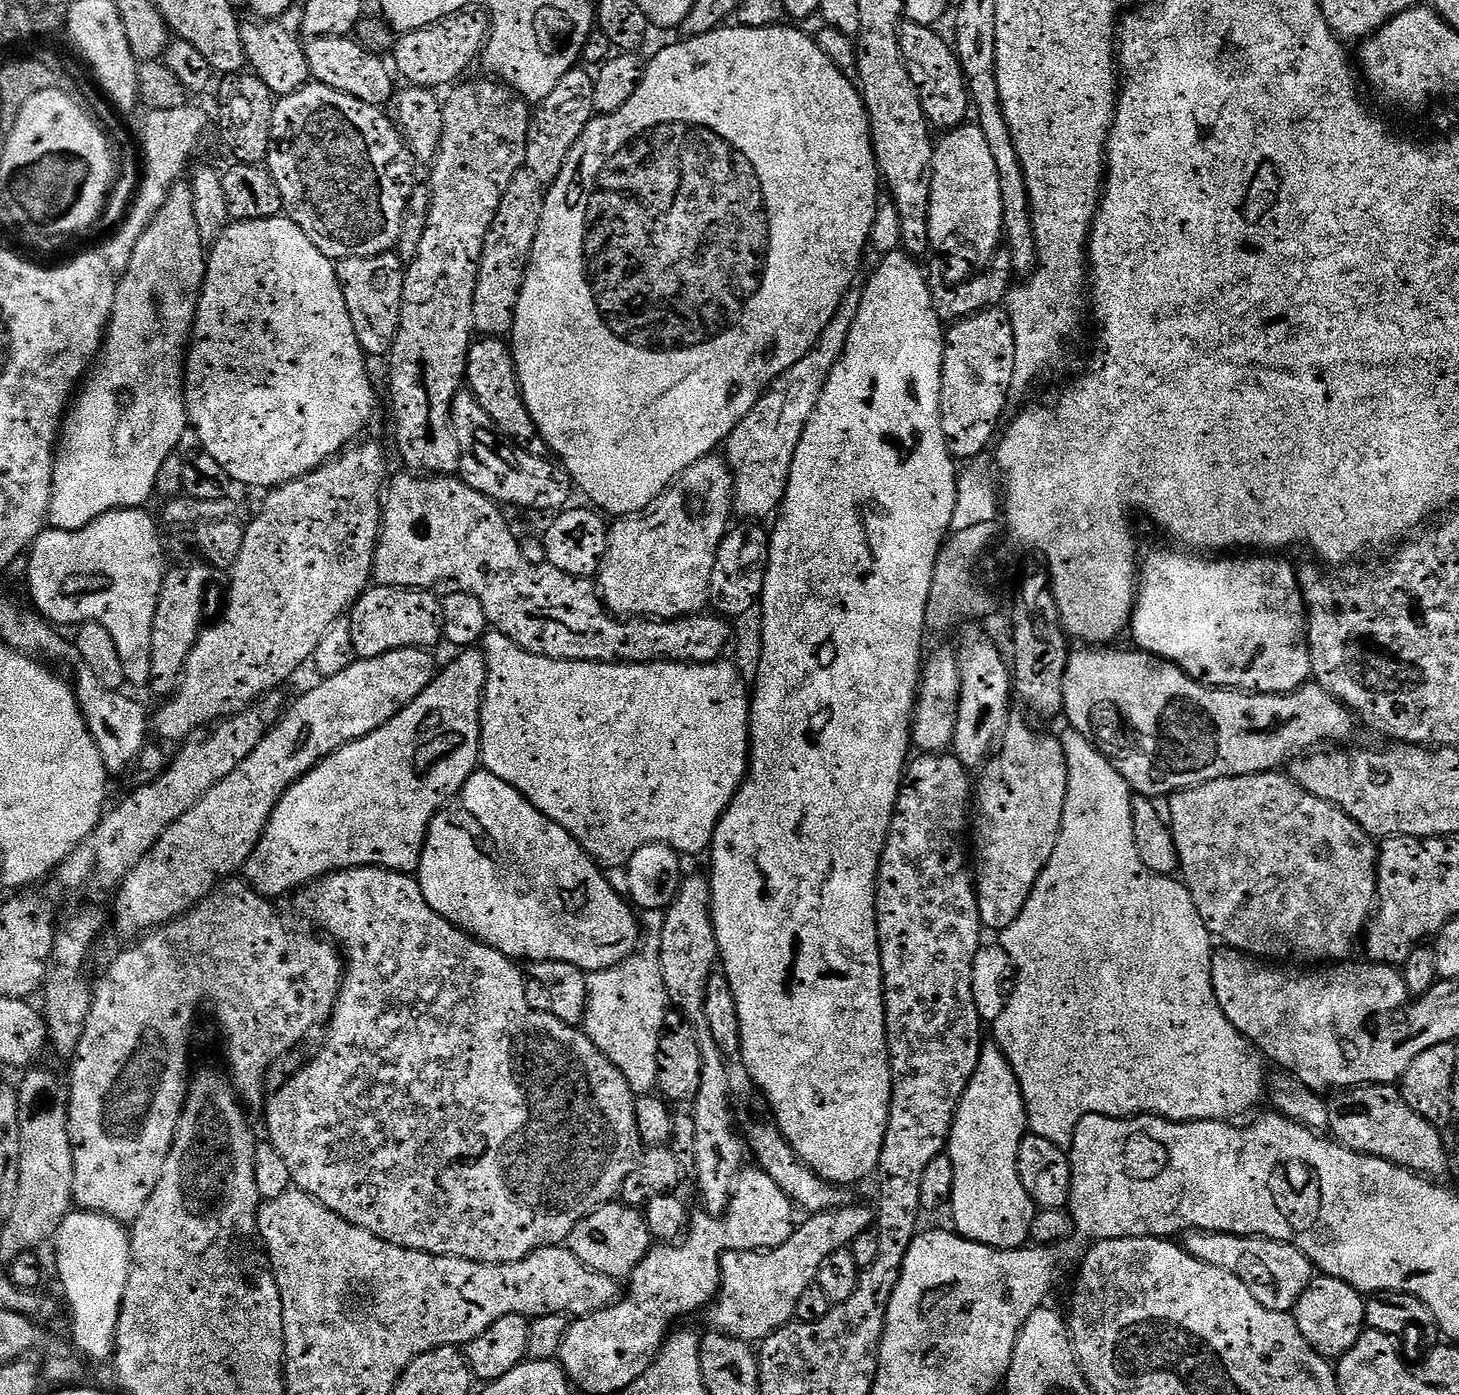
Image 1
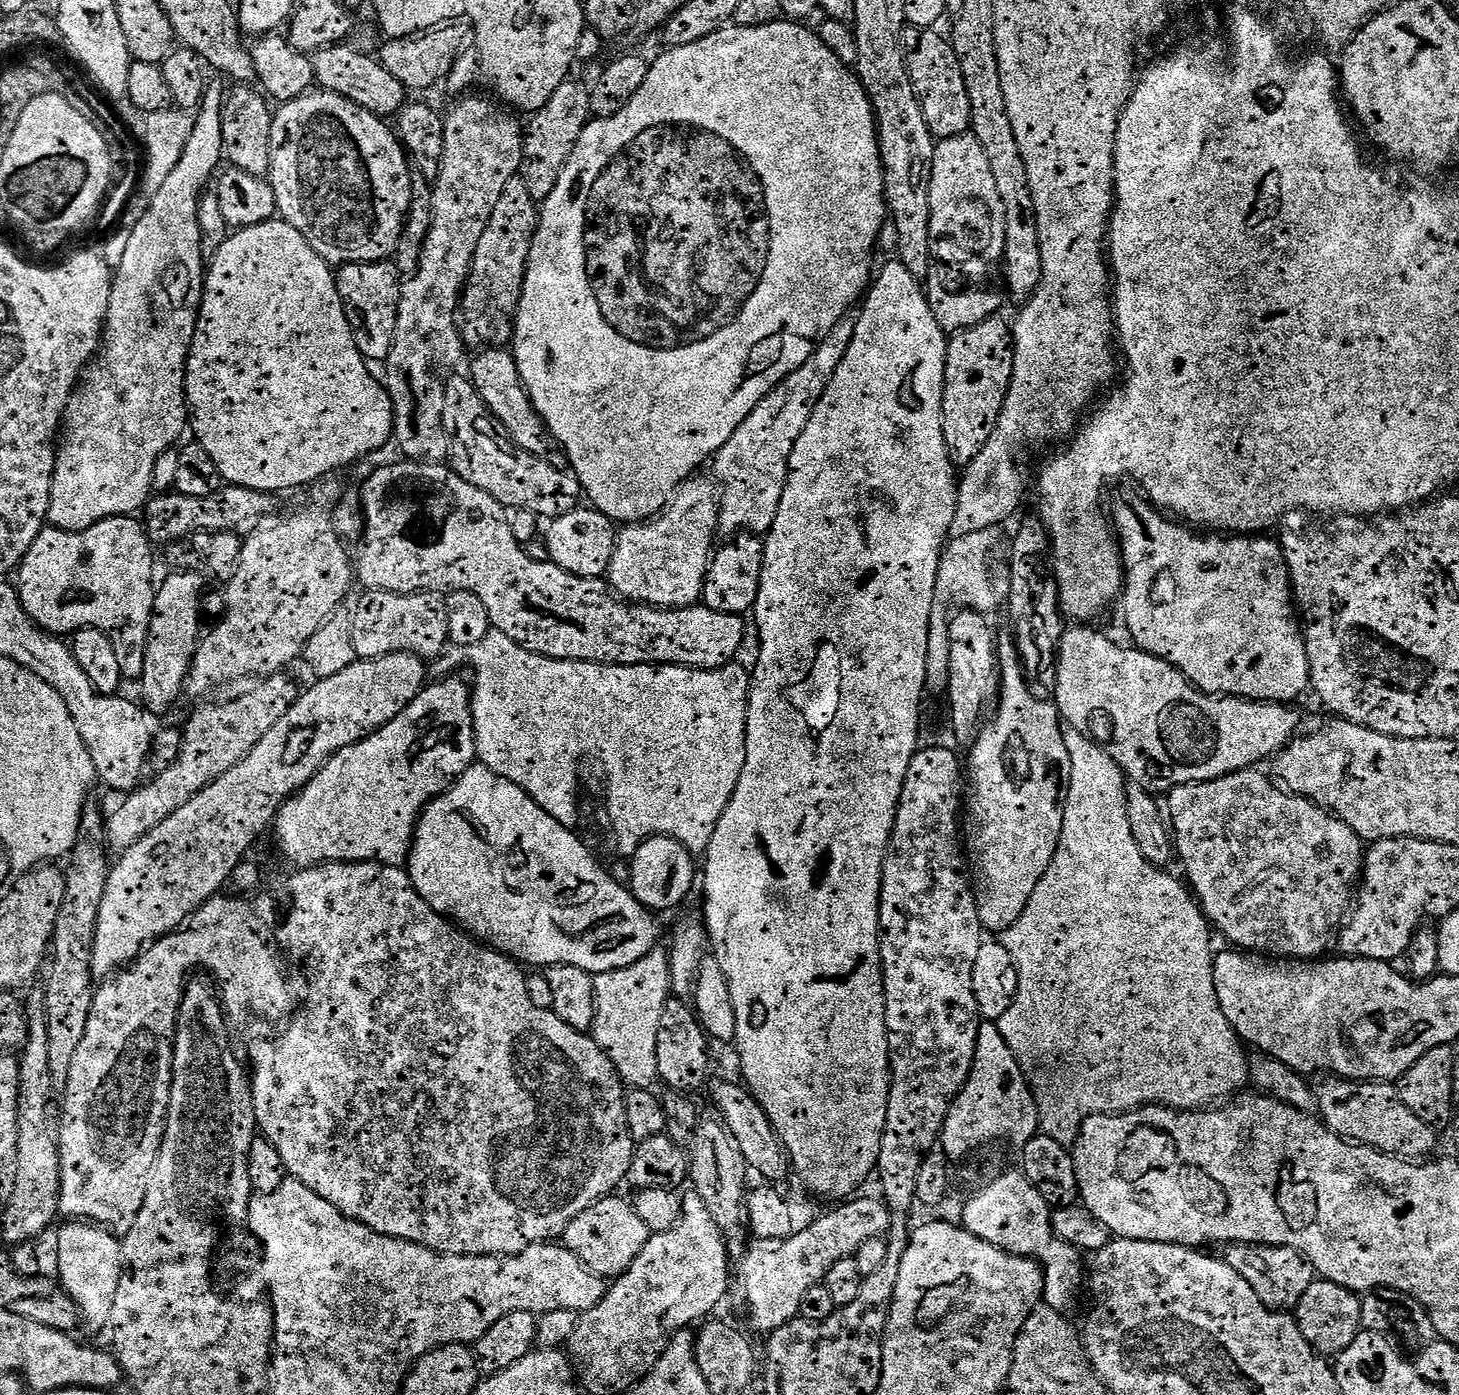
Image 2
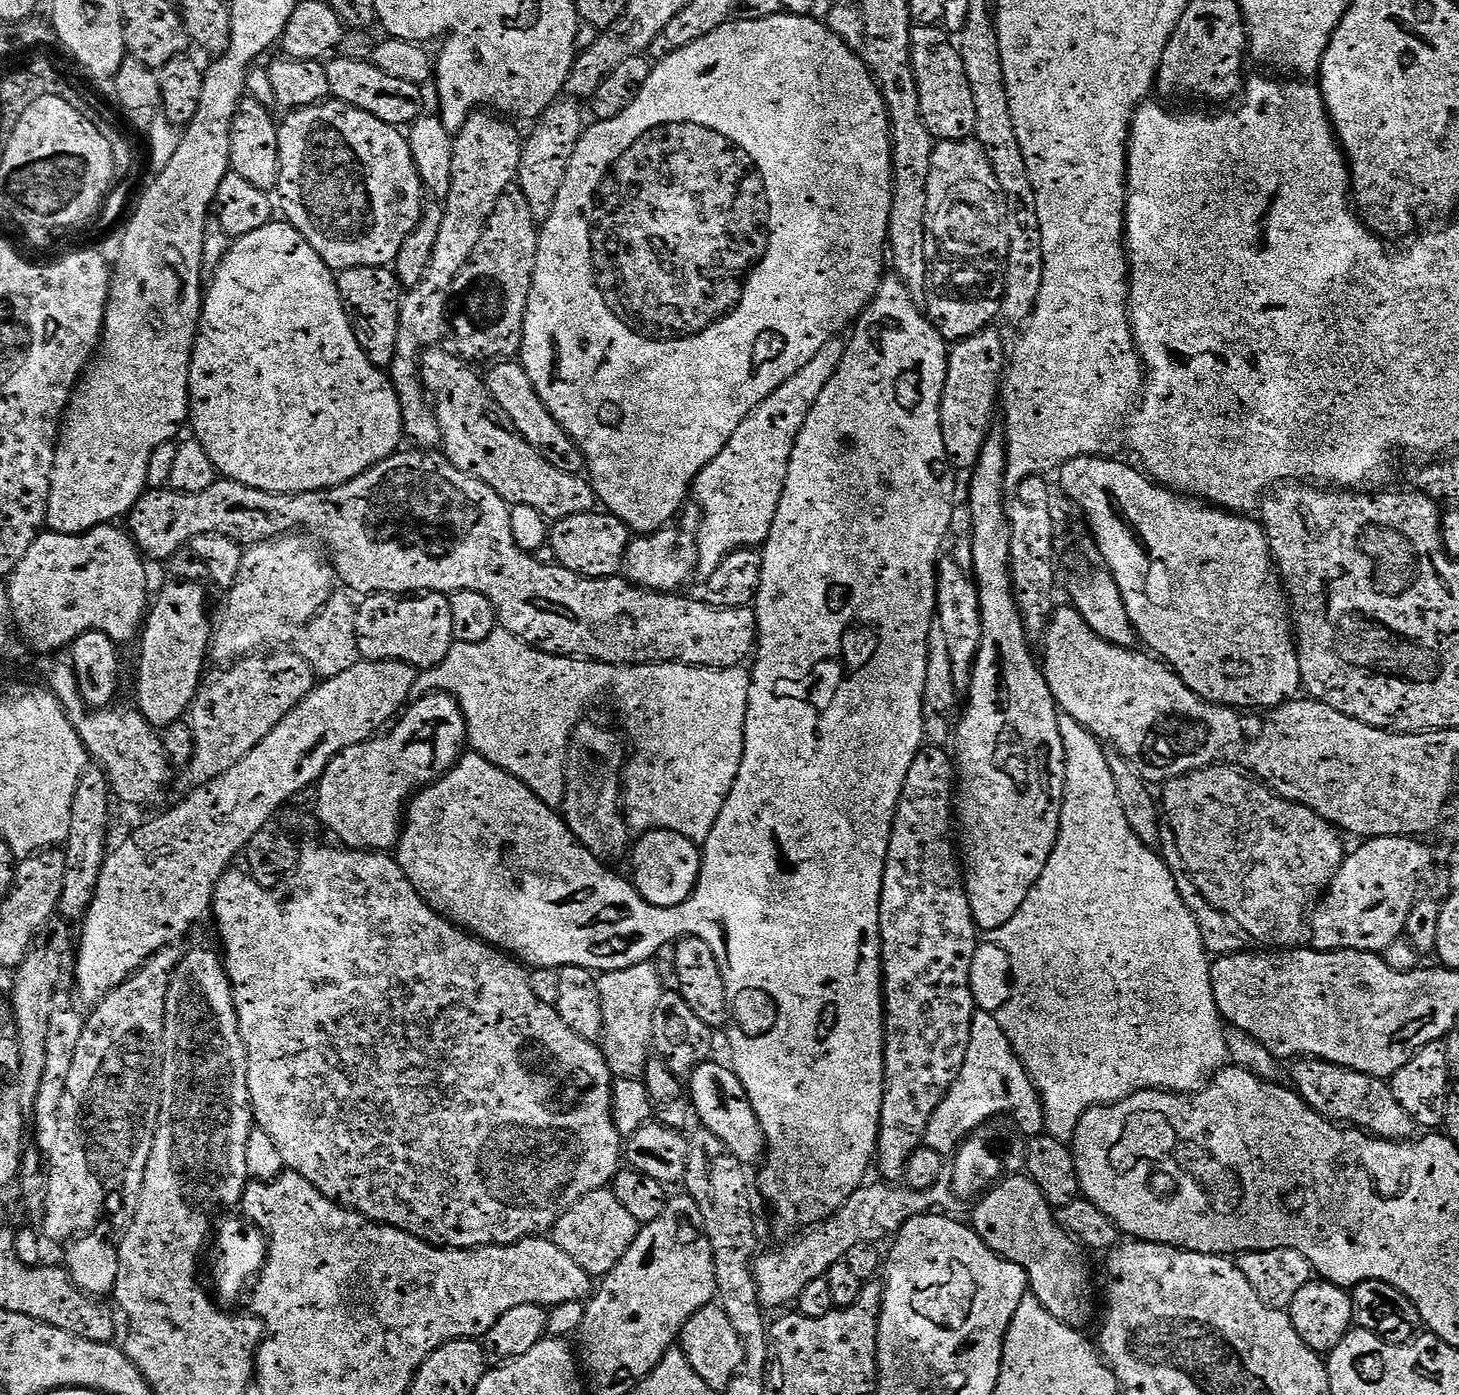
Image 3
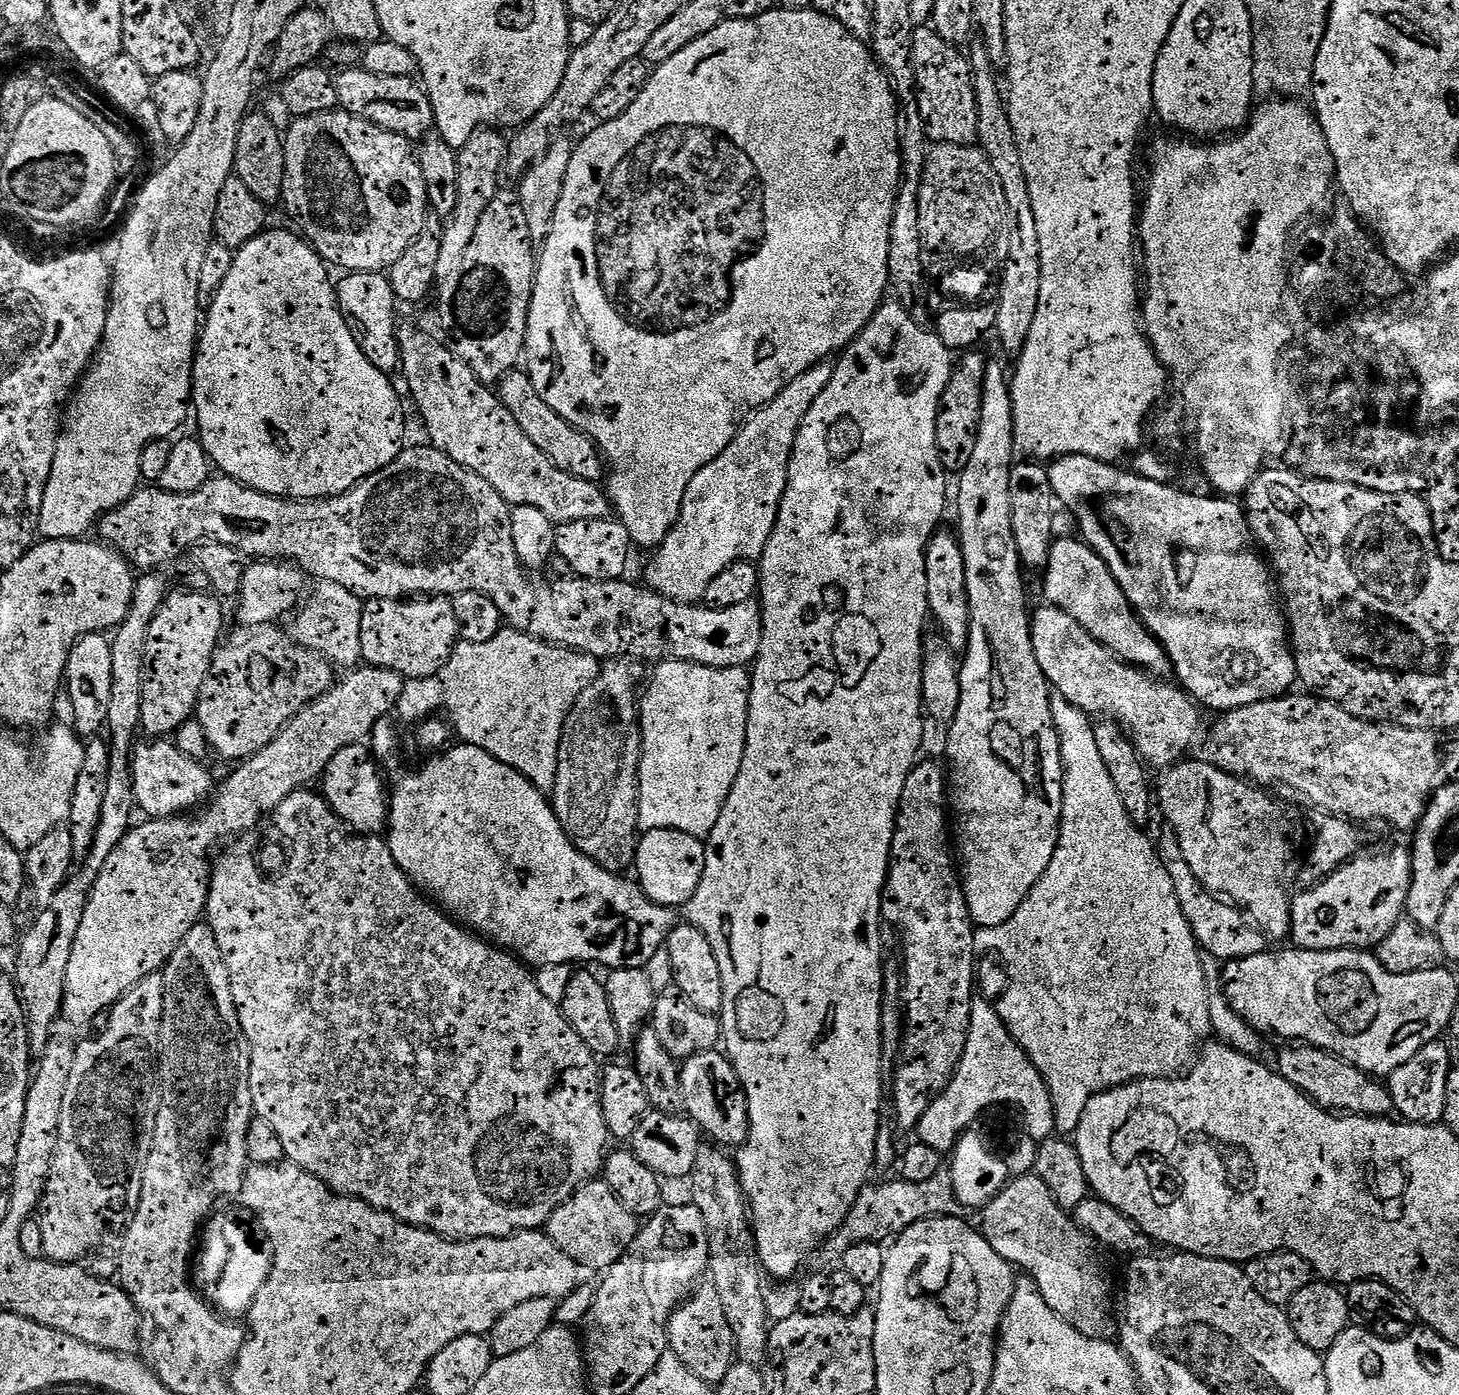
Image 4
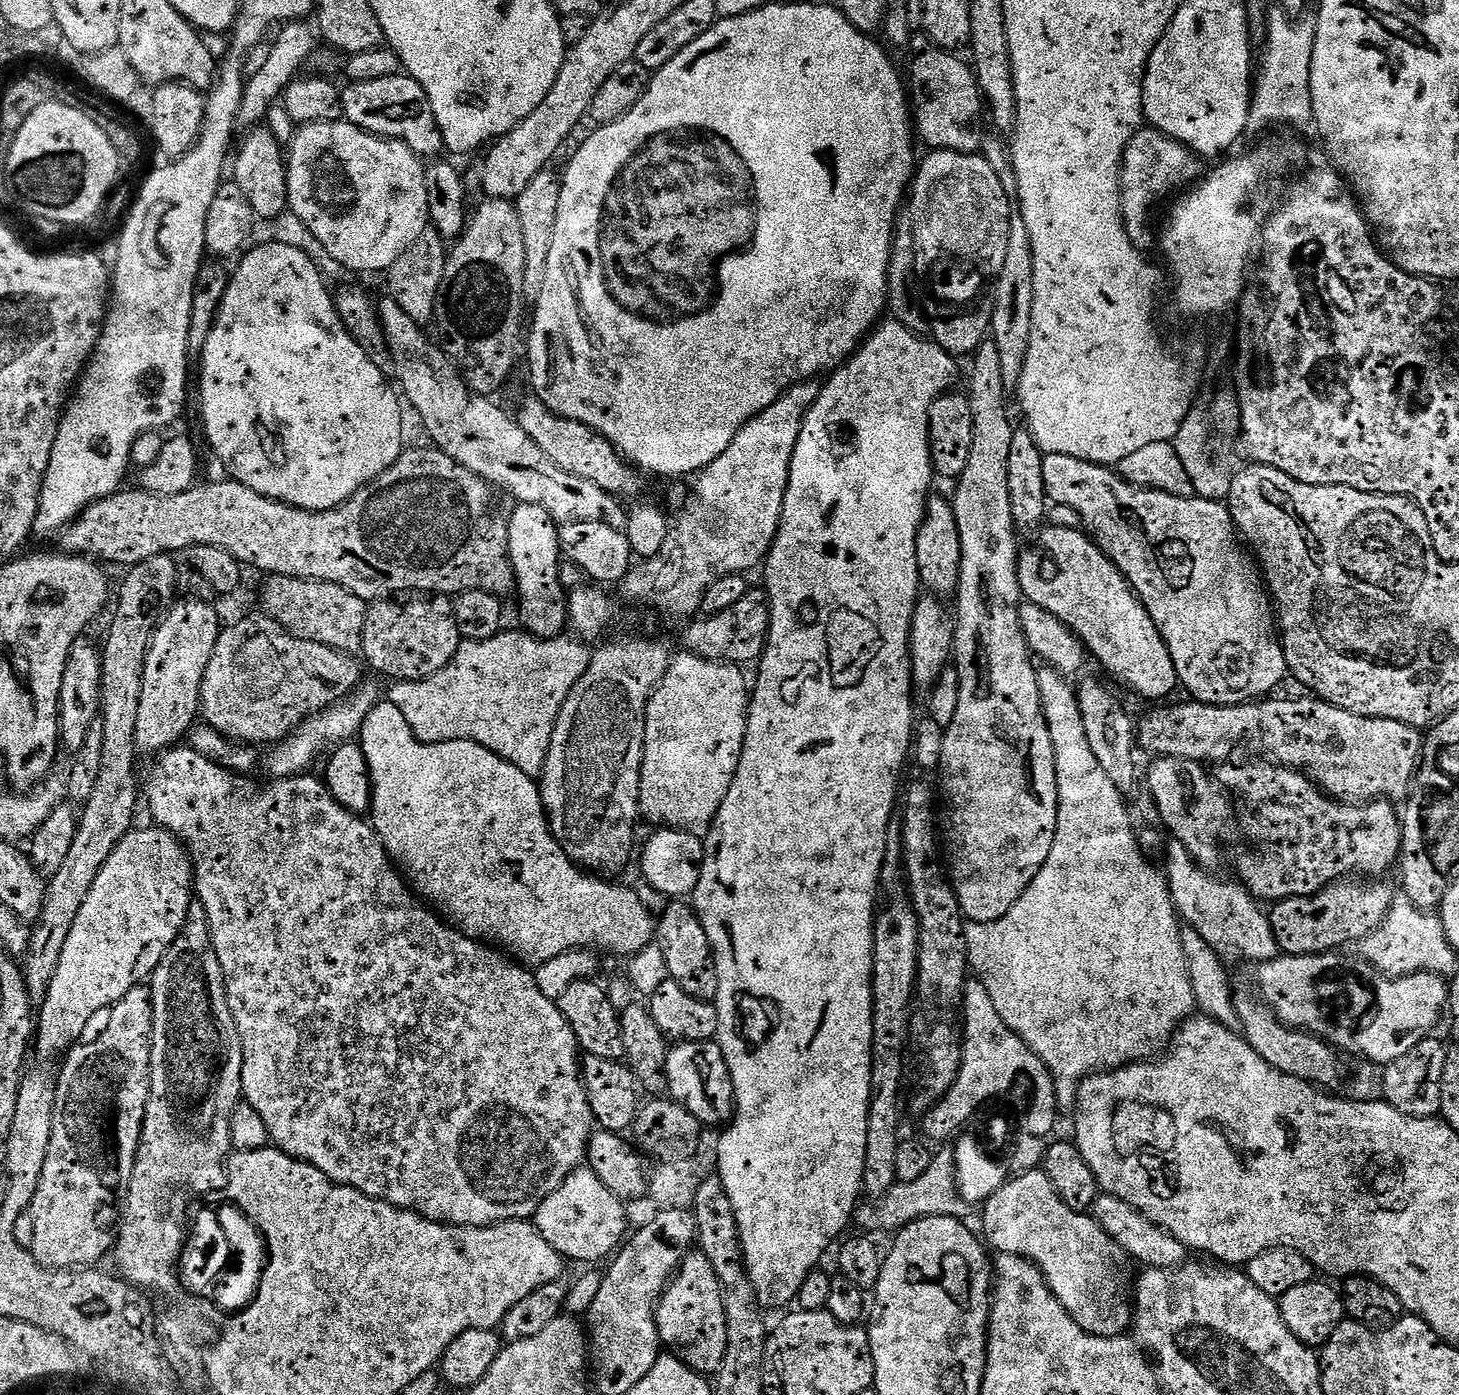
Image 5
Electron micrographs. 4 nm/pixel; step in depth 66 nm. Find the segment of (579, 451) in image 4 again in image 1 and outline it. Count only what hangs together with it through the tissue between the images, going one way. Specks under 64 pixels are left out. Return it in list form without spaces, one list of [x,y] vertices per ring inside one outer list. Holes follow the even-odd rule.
[[[480,338],[473,343],[468,352],[467,387],[476,396],[476,400],[490,414],[497,429],[517,449],[531,454],[531,456],[549,455],[550,449],[545,440],[540,436],[540,427],[534,422],[530,410],[520,392],[520,380],[516,376],[516,363],[512,357],[511,347],[500,338]]]

